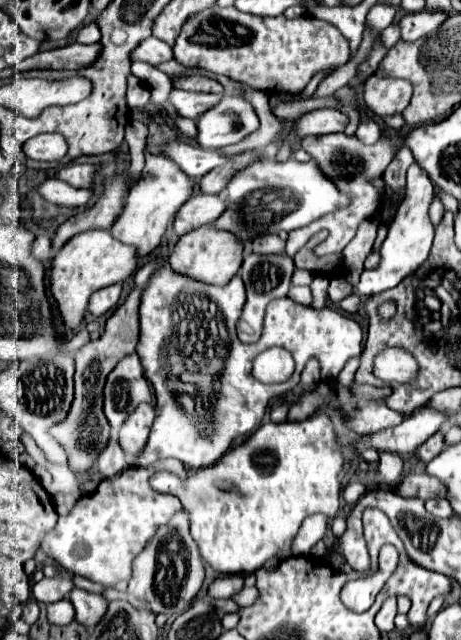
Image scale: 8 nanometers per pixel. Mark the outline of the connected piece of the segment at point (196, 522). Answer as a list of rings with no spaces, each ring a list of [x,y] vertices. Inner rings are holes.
[[[321,411],[321,415],[311,415],[307,421],[299,423],[275,423],[275,447],[269,457],[267,445],[261,445],[257,433],[243,445],[227,451],[213,467],[199,469],[187,477],[187,491],[193,491],[195,499],[187,495],[185,509],[191,515],[191,537],[199,545],[201,559],[209,563],[215,571],[225,575],[255,573],[271,557],[293,555],[293,539],[301,527],[301,521],[313,513],[327,513],[335,517],[341,503],[341,483],[339,473],[343,469],[343,453],[337,445],[333,431],[333,411]],[[215,479],[227,479],[235,485],[231,493],[221,493],[213,487]]]

